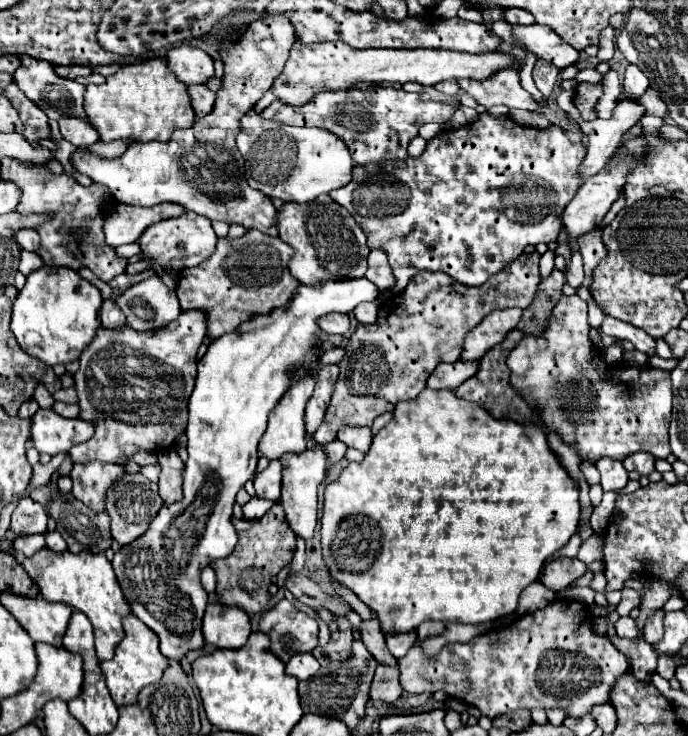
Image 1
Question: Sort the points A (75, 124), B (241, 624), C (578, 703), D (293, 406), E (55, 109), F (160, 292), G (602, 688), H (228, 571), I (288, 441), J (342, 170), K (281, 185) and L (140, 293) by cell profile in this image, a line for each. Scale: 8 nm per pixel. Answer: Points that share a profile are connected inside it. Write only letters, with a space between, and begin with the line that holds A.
A
B
C G
D I
E
F L
H
J K

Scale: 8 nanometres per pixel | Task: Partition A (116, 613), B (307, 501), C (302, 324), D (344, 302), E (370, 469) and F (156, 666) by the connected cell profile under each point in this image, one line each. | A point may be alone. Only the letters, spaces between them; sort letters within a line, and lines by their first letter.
A
B
C D
E
F

